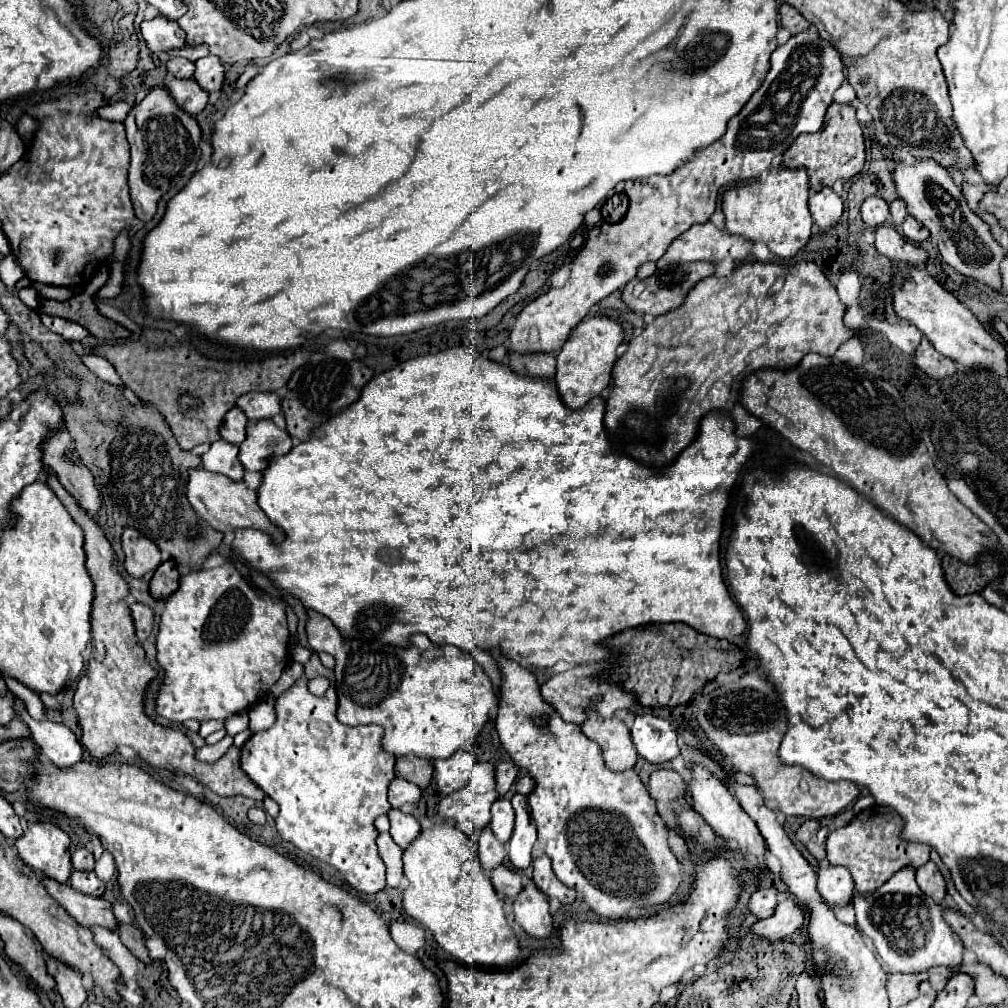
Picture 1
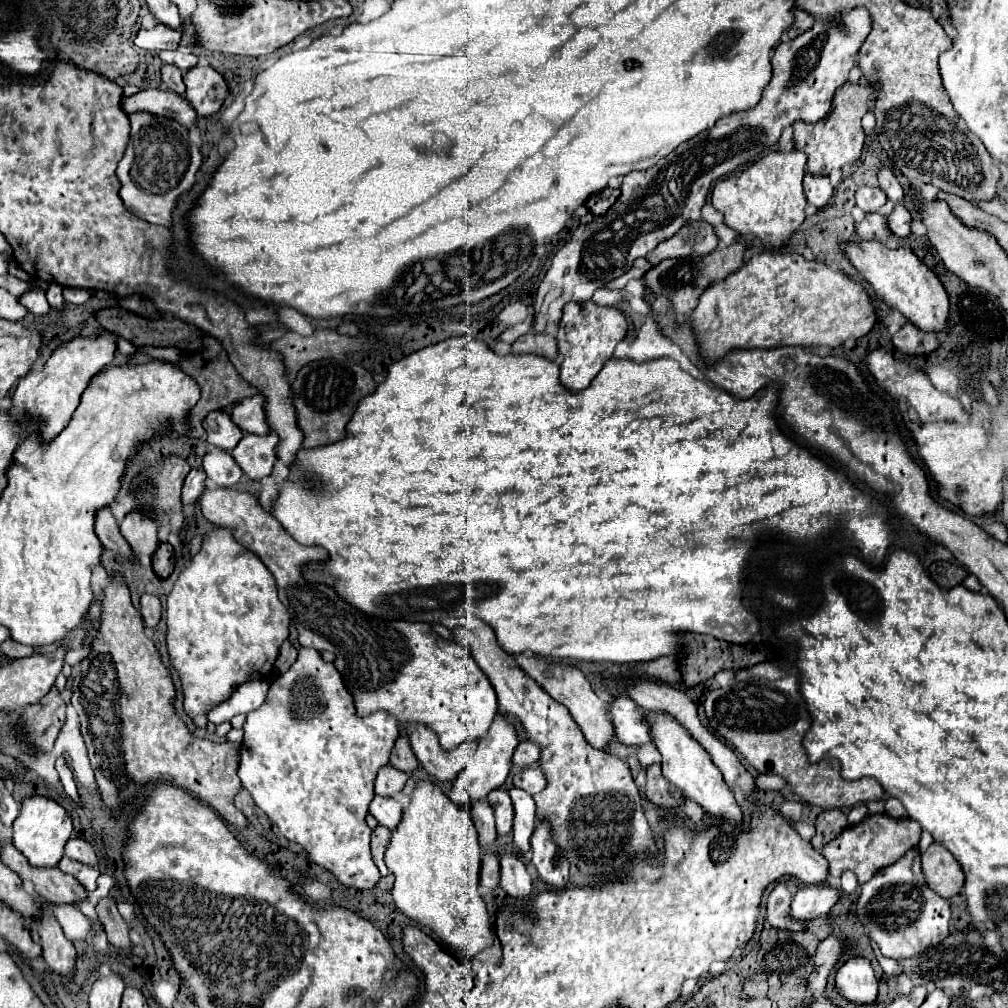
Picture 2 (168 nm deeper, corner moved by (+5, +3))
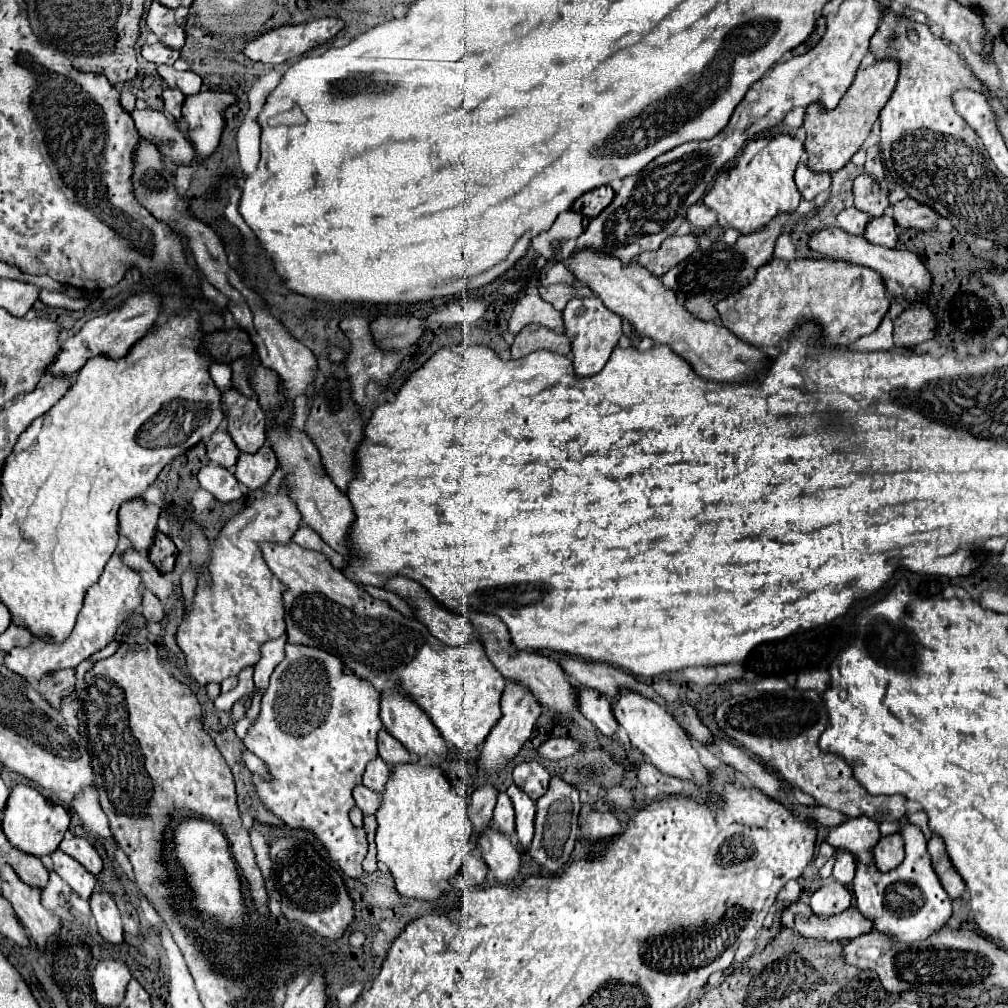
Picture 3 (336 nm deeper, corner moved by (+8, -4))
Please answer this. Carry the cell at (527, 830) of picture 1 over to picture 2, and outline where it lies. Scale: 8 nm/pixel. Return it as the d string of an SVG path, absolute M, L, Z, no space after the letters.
M511 788L509 796L515 808L513 844L521 854L525 854L529 850L529 838L535 830L535 804L533 804L533 798L521 788Z

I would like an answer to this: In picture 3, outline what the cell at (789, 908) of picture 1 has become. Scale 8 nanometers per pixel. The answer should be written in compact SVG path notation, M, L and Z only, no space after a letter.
M830 881L814 891L810 897L810 907L818 915L838 915L850 907L850 891L840 881Z

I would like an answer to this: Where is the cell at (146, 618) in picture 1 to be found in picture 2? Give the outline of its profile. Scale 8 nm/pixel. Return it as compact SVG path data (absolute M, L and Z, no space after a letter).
M143 594L141 596L141 608L139 608L143 622L147 628L155 628L159 618L161 618L161 602L153 594Z

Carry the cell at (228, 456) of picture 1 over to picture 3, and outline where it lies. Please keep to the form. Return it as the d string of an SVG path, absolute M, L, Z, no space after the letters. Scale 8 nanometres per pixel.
M218 465L202 467L198 473L198 481L206 491L210 491L222 503L230 503L242 497L238 479L234 477L232 471L224 467L218 467Z

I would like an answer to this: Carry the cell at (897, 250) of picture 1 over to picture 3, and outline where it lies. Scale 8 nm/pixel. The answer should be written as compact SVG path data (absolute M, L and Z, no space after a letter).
M850 207L850 209L842 209L836 217L836 225L852 235L862 235L866 223L868 223L870 215L864 213L864 211L858 211L856 207Z

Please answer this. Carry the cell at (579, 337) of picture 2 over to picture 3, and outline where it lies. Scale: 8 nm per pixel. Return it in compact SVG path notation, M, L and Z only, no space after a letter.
M594 295L570 299L564 309L564 321L566 321L566 335L572 341L572 361L576 373L582 377L596 375L606 365L610 353L618 345L618 339L622 337L622 317L606 309L602 299Z

